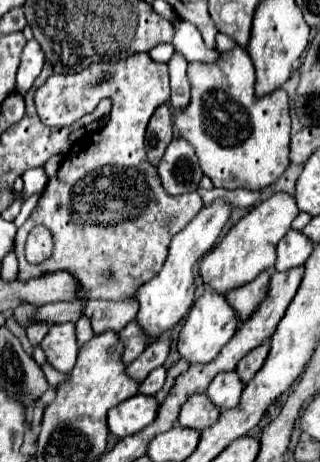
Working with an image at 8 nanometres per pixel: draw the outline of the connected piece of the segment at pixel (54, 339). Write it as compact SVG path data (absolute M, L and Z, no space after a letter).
M72 322L52 324L50 332L46 334L46 338L42 340L40 346L46 354L48 364L52 368L56 368L58 372L68 374L74 368L76 356L78 356L78 344L76 344L76 334L74 334Z

